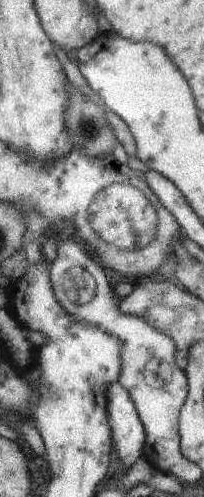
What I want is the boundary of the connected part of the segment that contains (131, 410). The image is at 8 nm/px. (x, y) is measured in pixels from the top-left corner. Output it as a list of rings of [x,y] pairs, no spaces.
[[[118,381],[106,385],[106,414],[112,433],[113,453],[129,470],[144,457],[146,435],[136,405]]]

